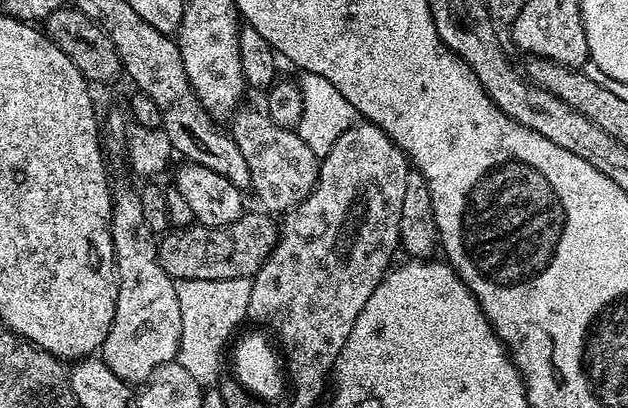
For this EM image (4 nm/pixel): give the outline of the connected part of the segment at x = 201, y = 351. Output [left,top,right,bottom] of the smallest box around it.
[175,279,252,387]

